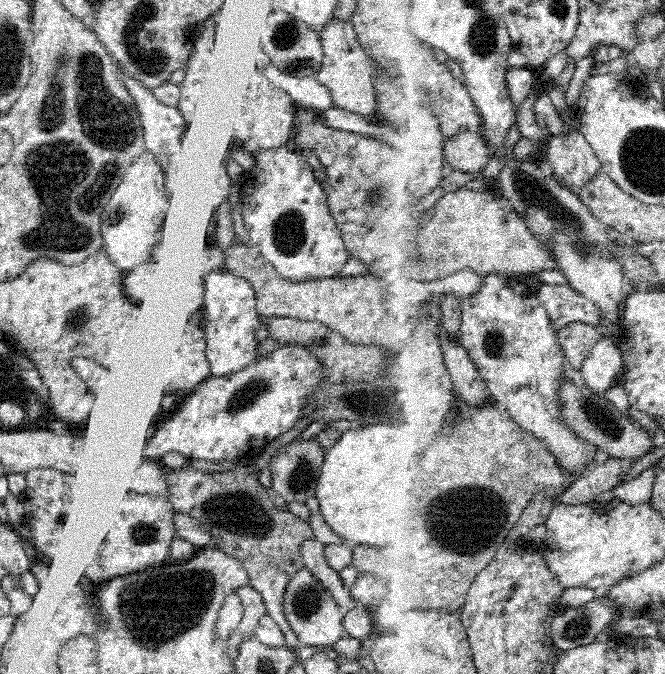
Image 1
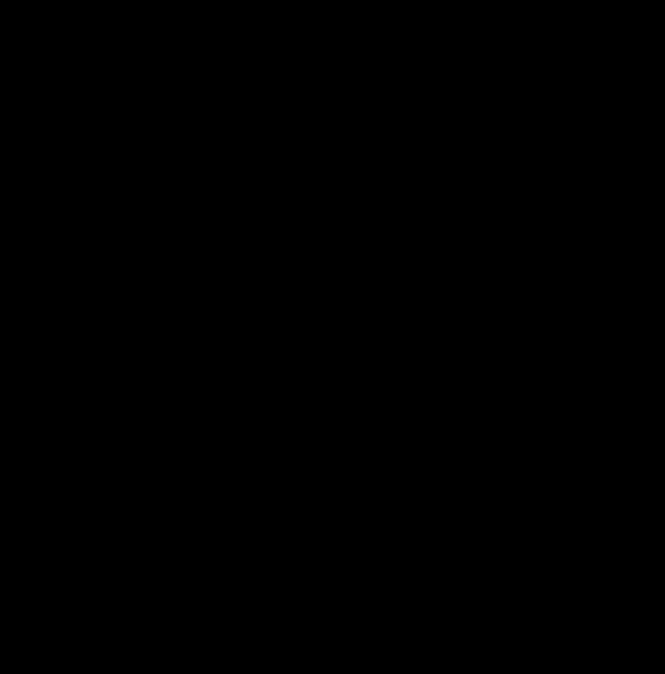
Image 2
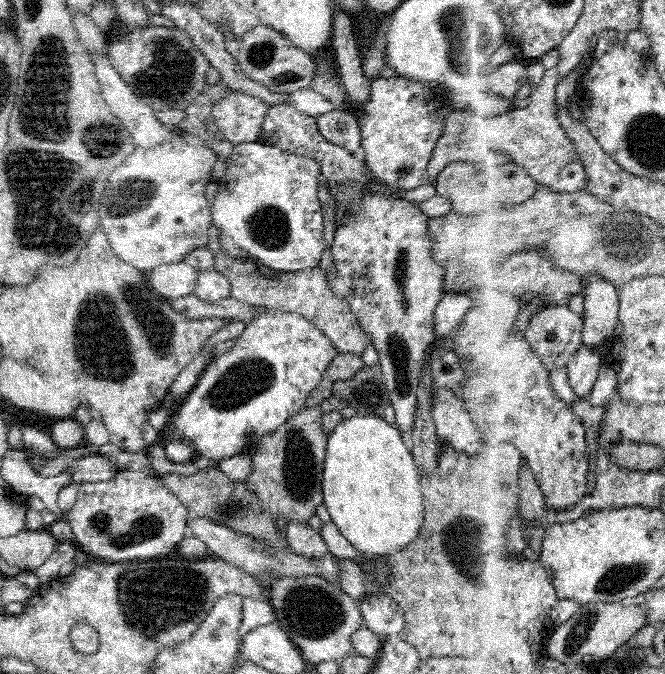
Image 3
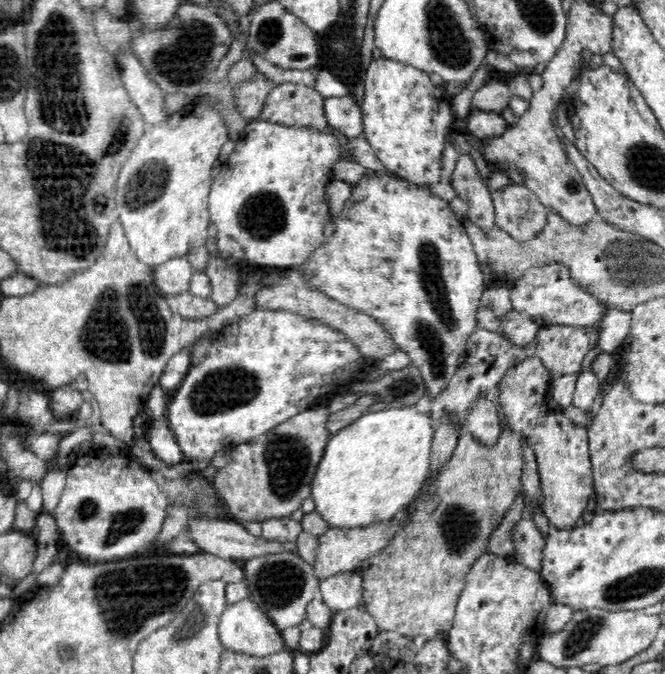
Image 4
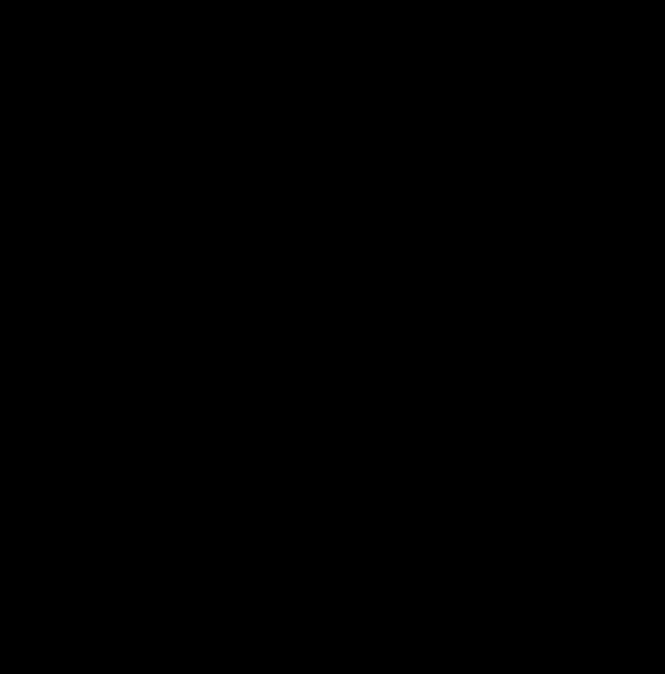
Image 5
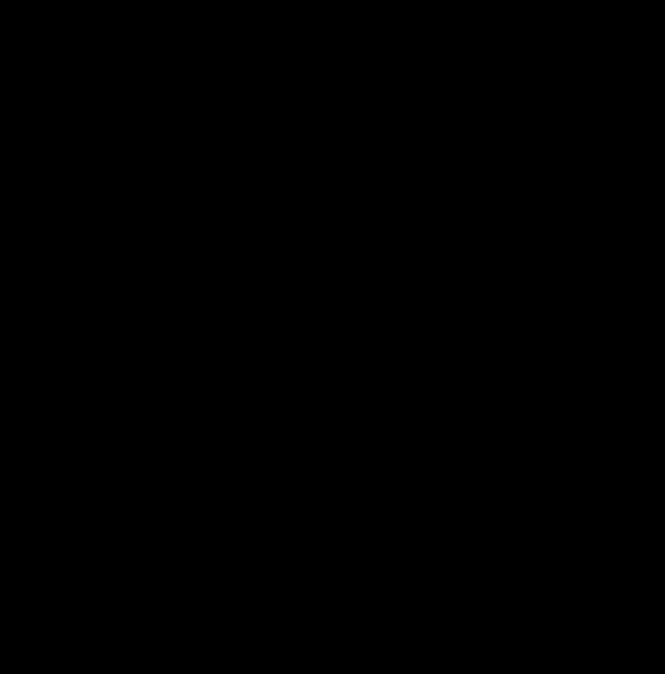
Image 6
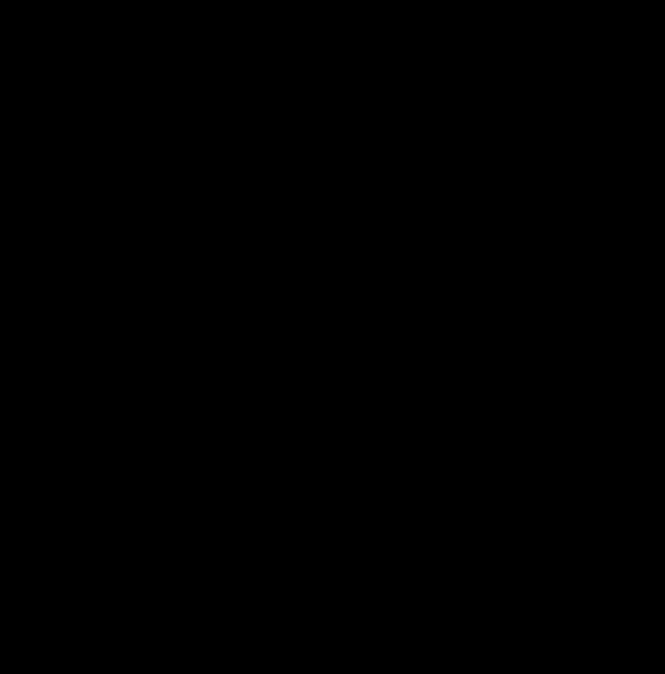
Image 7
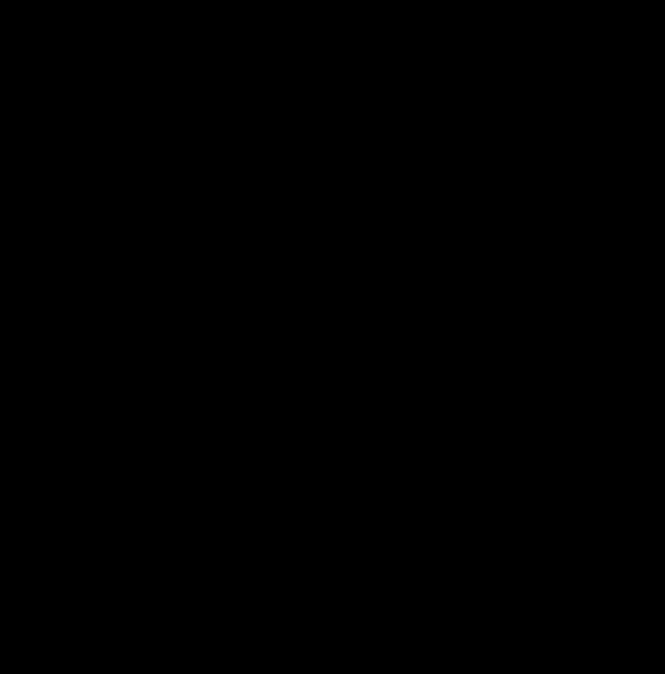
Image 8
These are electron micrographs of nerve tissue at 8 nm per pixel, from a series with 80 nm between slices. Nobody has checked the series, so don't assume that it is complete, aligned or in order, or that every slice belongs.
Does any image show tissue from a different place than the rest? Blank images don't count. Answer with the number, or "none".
none

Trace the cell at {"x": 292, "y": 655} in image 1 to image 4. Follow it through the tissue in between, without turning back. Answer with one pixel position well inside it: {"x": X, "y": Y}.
{"x": 237, "y": 671}

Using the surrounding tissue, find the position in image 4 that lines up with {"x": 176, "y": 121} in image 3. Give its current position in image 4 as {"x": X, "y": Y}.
{"x": 189, "y": 99}

